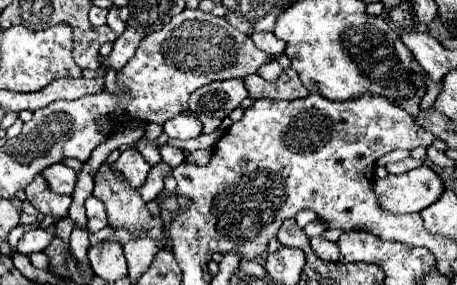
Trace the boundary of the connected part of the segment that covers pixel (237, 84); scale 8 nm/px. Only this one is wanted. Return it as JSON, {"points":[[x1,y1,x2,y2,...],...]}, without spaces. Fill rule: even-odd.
{"points":[[227,79,203,85,189,97,189,109,195,115,225,119,247,97,243,79]]}

